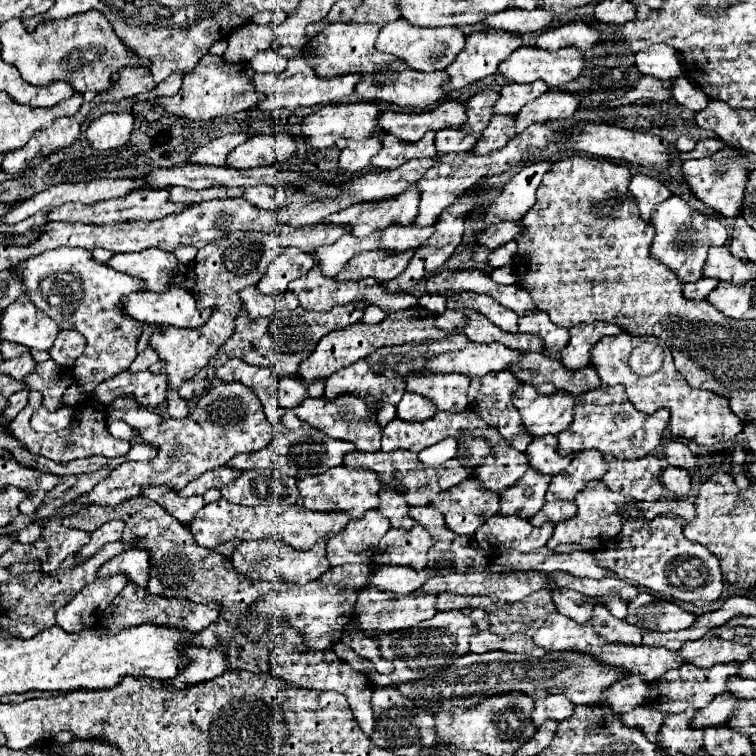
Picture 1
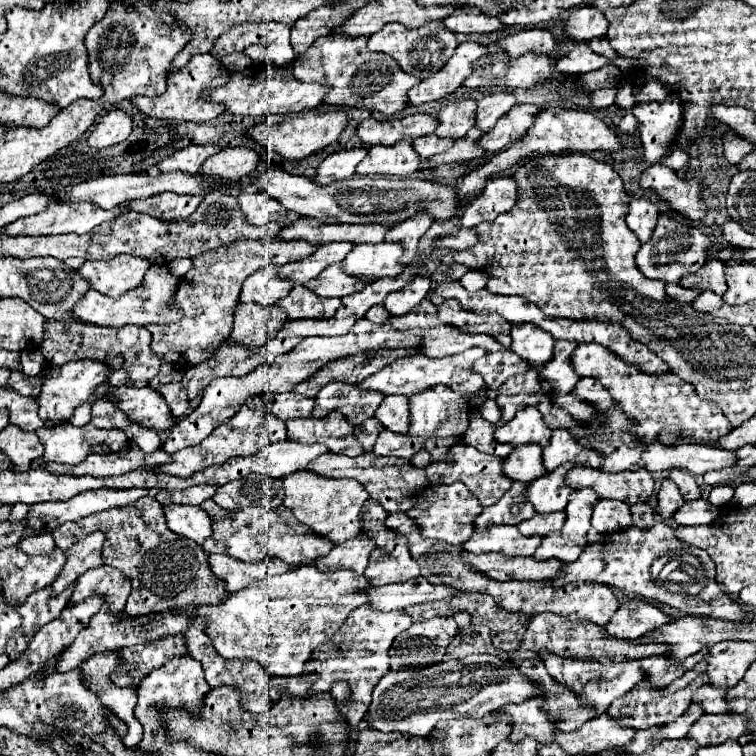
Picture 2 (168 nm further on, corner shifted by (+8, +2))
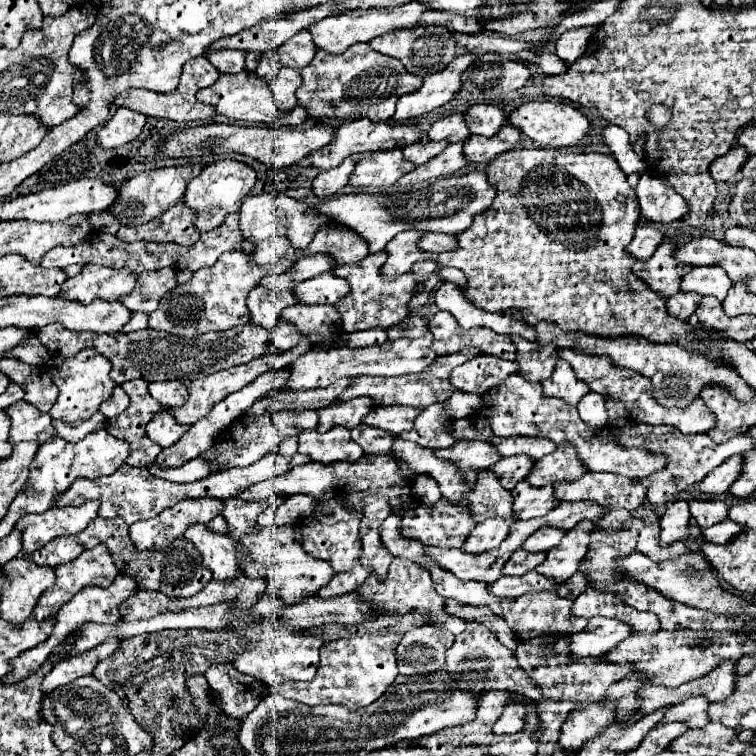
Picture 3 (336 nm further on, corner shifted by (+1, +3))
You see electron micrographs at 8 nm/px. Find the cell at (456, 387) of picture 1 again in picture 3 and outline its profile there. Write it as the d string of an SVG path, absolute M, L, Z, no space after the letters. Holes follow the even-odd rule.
M436 403L420 411L420 415L414 421L412 431L406 435L400 435L406 441L412 441L416 445L422 445L426 449L446 449L454 445L454 437L450 435L452 419L444 411L444 403Z

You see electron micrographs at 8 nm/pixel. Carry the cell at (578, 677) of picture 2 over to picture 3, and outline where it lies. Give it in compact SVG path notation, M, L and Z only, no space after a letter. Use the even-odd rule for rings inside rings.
M592 703L584 709L580 707L572 711L572 715L562 725L558 739L560 747L568 753L578 753L592 737L600 735L600 729L604 729L604 725L612 723L612 717L616 715L612 707L612 703Z

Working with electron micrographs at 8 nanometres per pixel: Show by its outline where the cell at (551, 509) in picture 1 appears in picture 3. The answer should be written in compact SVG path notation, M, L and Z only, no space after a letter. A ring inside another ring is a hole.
M542 527L538 529L532 537L528 537L522 547L526 551L532 551L532 553L538 553L538 551L550 551L552 547L556 547L560 543L560 539L564 537L564 531L560 529L554 529L554 527Z

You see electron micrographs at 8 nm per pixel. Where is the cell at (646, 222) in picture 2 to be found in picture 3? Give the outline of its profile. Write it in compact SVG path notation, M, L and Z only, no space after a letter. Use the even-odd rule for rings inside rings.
M638 225L634 239L630 241L630 245L626 245L626 249L628 249L628 255L632 255L634 259L648 261L660 243L662 243L662 235L654 227Z

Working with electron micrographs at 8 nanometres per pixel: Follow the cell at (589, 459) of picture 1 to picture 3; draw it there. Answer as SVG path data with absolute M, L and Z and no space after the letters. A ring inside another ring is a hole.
M526 481L514 485L512 499L514 499L514 515L518 519L542 517L544 513L552 511L558 505L558 501L552 495L552 485L534 489Z

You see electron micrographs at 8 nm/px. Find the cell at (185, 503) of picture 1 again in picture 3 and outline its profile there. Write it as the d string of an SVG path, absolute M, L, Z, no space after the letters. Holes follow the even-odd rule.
M190 525L184 537L196 547L196 551L202 557L202 565L212 571L212 579L214 581L234 581L240 575L242 563L240 563L238 555L244 555L244 547L240 543L236 543L228 535L216 535L216 533L212 533L206 525Z

